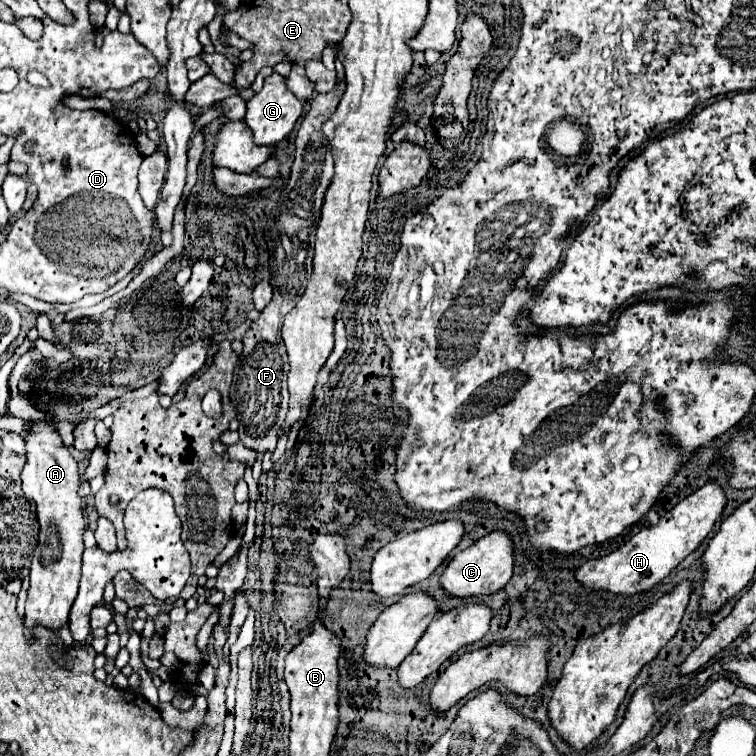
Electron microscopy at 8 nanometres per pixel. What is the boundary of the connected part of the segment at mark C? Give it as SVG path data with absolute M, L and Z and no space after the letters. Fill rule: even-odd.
M493 530L481 540L477 540L473 546L469 546L467 550L459 552L449 562L449 566L441 576L441 586L451 596L461 596L461 598L475 596L475 594L491 594L503 588L511 580L513 564L515 564L515 544L511 534L507 530Z

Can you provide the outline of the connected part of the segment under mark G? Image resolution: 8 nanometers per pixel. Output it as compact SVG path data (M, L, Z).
M273 72L269 78L265 78L263 90L259 94L255 94L249 102L247 102L247 114L245 114L245 122L247 126L253 130L253 140L255 144L267 144L273 146L277 142L281 142L295 126L295 122L299 120L301 112L303 112L303 102L299 98L293 96L293 92L289 92L287 80Z

